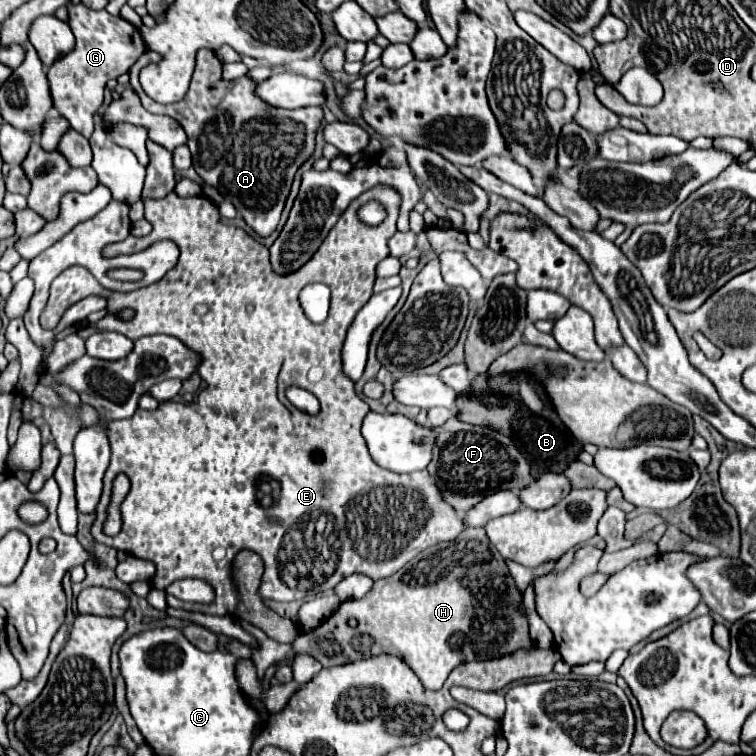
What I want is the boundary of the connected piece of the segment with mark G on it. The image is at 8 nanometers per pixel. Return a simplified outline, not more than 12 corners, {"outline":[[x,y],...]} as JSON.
{"outline":[[66,5],[76,37],[48,69],[52,107],[88,137],[108,79],[146,51],[106,9]]}

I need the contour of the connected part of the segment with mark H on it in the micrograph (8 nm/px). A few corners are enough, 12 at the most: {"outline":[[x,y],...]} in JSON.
{"outline":[[482,529],[416,555],[294,641],[396,655],[426,689],[532,647]]}

